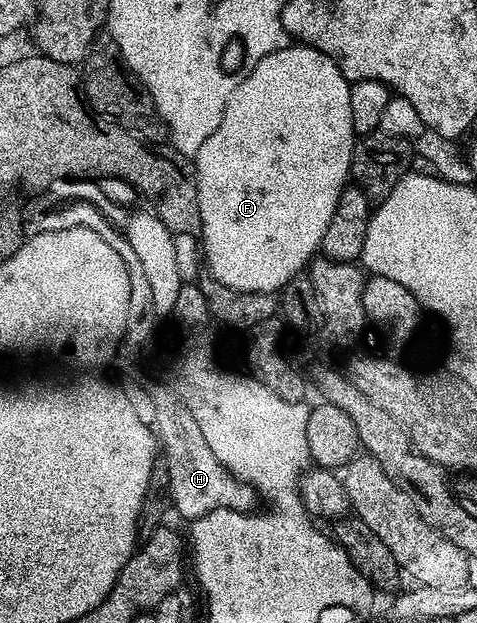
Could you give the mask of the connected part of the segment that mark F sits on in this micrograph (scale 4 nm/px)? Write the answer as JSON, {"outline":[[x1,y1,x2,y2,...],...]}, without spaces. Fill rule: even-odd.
{"outline":[[288,45,279,51,261,57,253,70,233,89,229,101,225,105,225,113,221,117,221,125,201,145,201,149,193,157,193,178,199,190,199,208,203,230,203,251,207,254,206,270,221,285,229,285,238,291,270,291,278,292,284,288,295,275,300,274,312,262,313,256,320,250,323,234,339,204,339,194,348,186,351,173,351,150,355,148,357,136,353,129,353,113,349,109,349,89,351,83,343,76,341,69,325,53,316,47,306,45]]}

